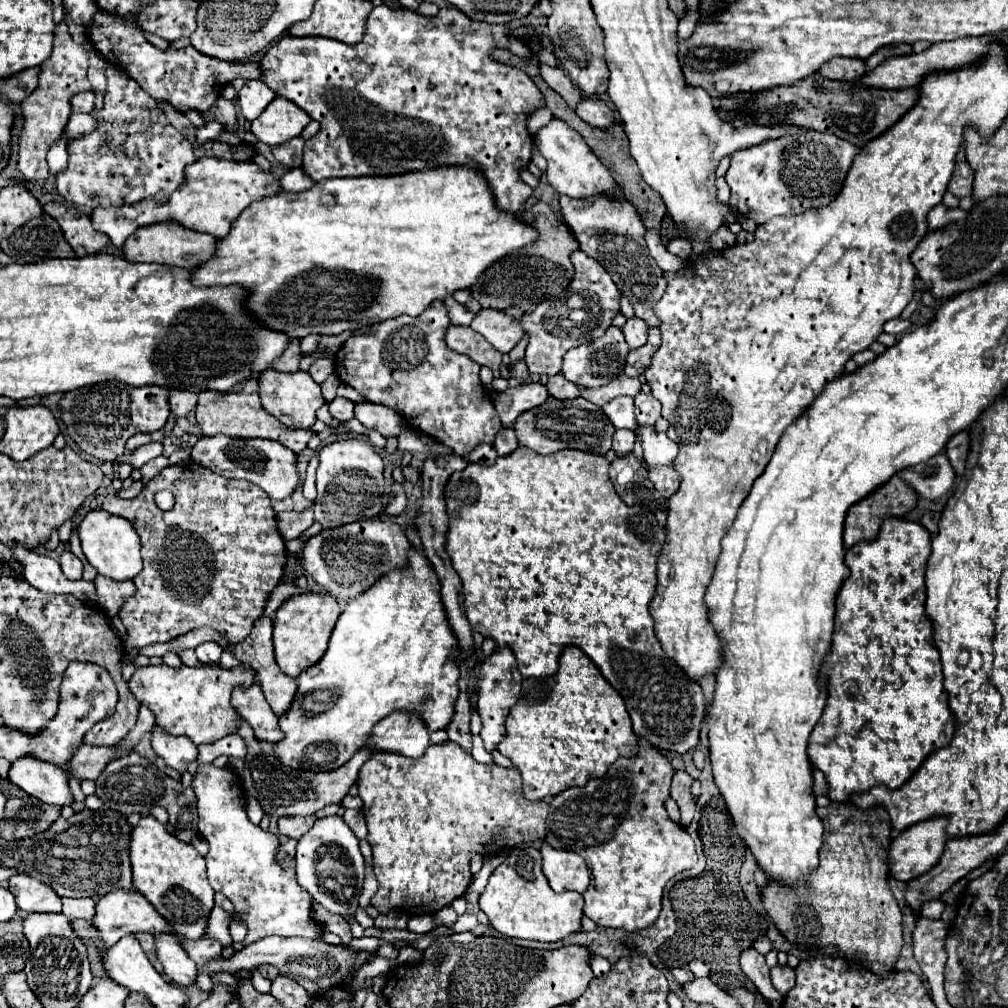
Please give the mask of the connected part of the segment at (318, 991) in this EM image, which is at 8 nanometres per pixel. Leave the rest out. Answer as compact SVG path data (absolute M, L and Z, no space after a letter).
M269 936L263 940L257 940L243 950L235 952L231 958L217 958L211 960L205 968L197 970L197 986L203 992L211 992L211 976L225 972L225 974L237 974L241 970L253 970L259 964L271 964L275 966L283 976L289 976L293 980L299 980L303 988L309 990L309 994L321 996L329 988L333 988L341 978L353 972L353 962L355 962L357 950L343 948L343 946L331 946L325 944L323 940L313 940L313 938L281 938L281 936Z

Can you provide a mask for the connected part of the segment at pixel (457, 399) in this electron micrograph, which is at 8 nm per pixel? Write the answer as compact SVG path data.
M431 302L431 306L415 318L399 316L373 324L369 334L351 334L347 338L335 354L335 372L341 382L355 388L365 400L393 408L411 428L421 430L423 434L449 446L455 454L465 456L479 444L493 444L493 438L501 428L501 420L493 402L485 398L485 390L479 380L479 364L445 344L445 330L449 324L443 302Z

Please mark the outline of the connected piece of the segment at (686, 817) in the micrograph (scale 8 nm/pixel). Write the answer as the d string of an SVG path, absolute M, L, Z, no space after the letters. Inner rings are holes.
M681 770L681 772L675 772L673 784L671 784L671 798L677 802L677 806L681 810L679 824L683 824L685 828L691 824L691 818L695 812L695 802L691 798L691 782L693 782L693 778Z

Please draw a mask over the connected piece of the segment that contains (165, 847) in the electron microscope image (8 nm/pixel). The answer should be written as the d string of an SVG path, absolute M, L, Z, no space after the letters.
M153 816L141 818L131 832L133 888L143 894L153 908L173 926L177 936L197 940L207 936L207 918L215 906L215 892L207 882L205 858L191 846L171 836Z

